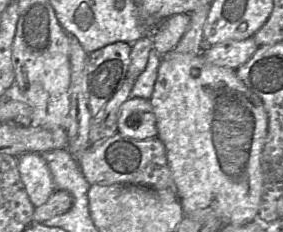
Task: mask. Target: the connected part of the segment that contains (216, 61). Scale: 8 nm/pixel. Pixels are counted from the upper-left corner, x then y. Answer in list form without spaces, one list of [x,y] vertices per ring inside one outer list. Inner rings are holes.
[[[252,36],[245,40],[228,40],[213,46],[204,46],[203,56],[214,65],[237,69],[247,62],[258,48]]]

